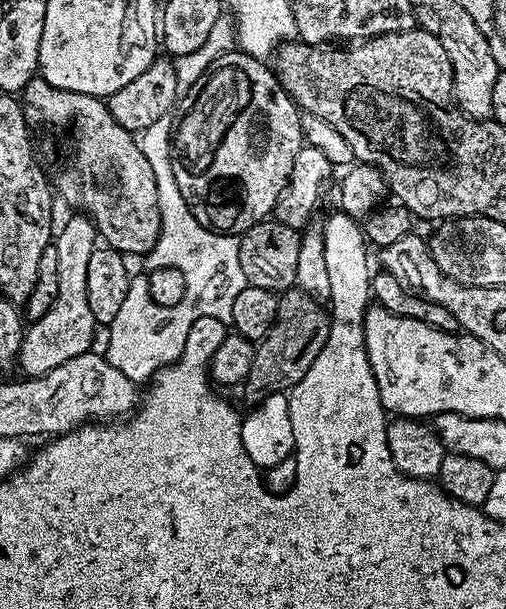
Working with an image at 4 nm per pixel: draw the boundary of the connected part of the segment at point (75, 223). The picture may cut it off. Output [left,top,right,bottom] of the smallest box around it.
[16,213,99,377]

